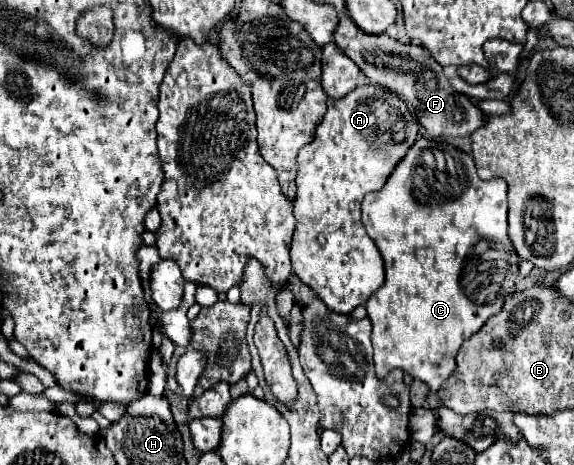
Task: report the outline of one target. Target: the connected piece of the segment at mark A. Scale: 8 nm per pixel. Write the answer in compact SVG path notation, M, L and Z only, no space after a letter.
M362 85L338 101L328 101L328 111L316 127L314 141L302 147L296 155L298 195L294 201L296 231L290 247L292 269L300 281L304 281L336 313L352 313L384 283L384 261L378 247L364 231L360 221L360 203L366 193L384 187L398 161L402 161L414 145L416 135L418 121L398 95L378 85Z

